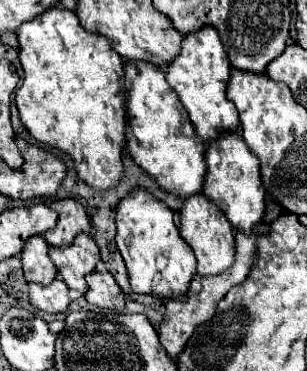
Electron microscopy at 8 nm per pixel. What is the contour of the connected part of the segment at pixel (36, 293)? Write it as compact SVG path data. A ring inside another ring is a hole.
M54 279L50 285L40 285L40 283L28 283L28 297L30 303L46 313L62 313L70 305L68 297L68 287L64 281Z

